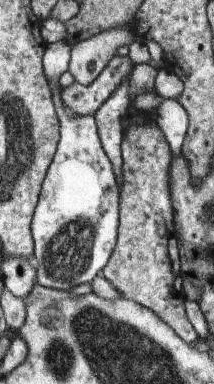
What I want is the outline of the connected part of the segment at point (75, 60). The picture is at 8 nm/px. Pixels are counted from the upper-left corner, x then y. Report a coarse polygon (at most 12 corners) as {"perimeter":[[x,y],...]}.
{"perimeter":[[131,27],[110,29],[70,49],[68,70],[89,85],[122,45]]}

